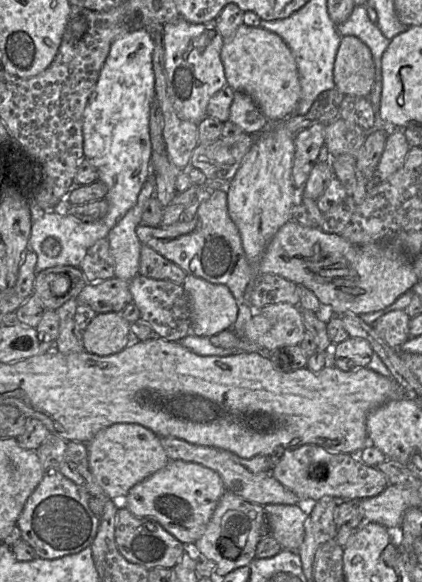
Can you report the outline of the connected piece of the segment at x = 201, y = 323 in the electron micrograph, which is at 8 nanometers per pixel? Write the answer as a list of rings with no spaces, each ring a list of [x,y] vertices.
[[[187,274],[183,282],[190,307],[191,332],[210,338],[231,329],[238,316],[238,305],[229,288]]]

